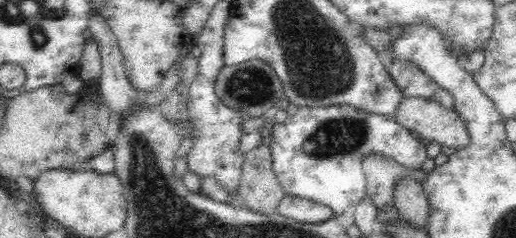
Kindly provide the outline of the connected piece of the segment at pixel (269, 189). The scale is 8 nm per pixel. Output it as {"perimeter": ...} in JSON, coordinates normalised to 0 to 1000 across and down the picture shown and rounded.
{"perimeter":[[[504,605],[477,647],[461,815],[477,849],[481,882],[504,891],[512,908],[539,891],[539,857],[554,824],[554,807],[547,807],[535,731],[527,723],[523,613]]]}

